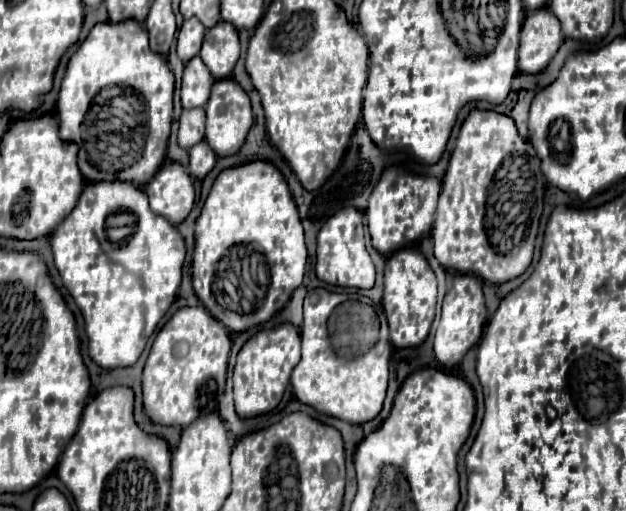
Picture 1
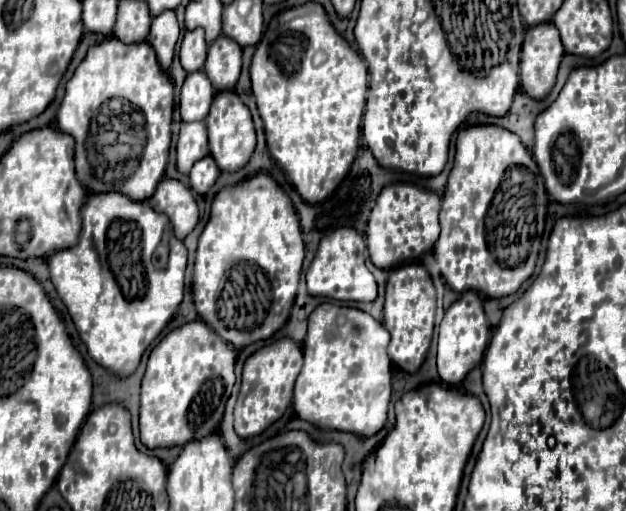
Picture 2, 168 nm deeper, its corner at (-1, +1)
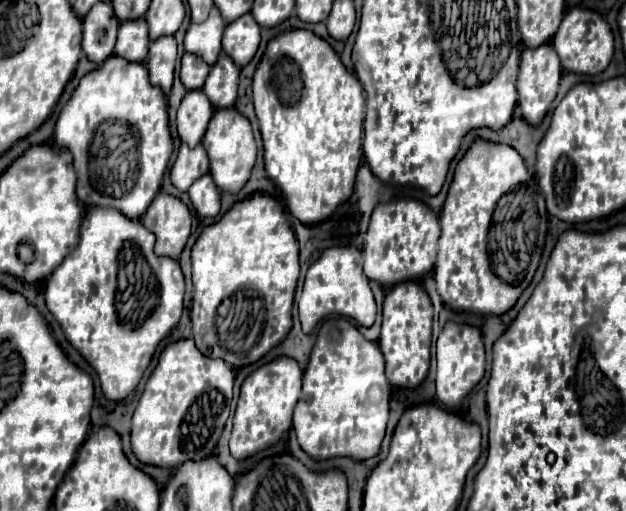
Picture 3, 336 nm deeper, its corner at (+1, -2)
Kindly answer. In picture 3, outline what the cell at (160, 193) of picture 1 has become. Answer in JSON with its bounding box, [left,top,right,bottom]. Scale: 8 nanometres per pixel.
[140,194,192,260]

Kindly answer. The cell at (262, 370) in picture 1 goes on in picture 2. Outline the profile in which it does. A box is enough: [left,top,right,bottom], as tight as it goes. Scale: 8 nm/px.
[234,337,302,439]

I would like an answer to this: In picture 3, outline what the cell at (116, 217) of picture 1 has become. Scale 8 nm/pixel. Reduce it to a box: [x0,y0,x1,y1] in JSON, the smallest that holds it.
[46,206,182,400]

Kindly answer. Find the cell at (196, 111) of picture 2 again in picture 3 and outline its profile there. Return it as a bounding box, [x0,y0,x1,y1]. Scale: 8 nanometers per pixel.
[178,90,214,148]

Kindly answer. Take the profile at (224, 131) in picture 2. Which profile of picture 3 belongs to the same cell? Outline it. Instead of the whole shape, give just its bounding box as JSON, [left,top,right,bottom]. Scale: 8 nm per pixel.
[202,108,256,194]

